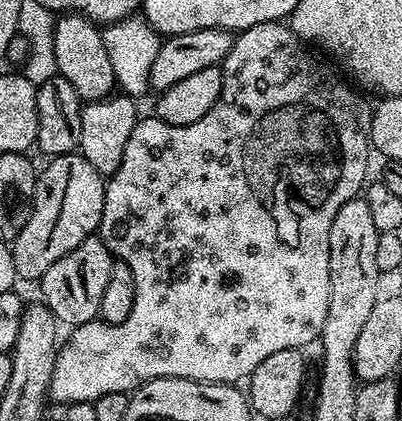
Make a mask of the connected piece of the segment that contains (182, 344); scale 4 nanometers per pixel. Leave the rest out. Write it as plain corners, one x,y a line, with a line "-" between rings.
279,21
279,22
276,22
276,23
261,23
261,24
260,24
260,25
252,25
252,26
251,26
251,27
250,27
250,28
248,28
248,29
247,29
247,31
244,31
244,32
241,32
241,34
239,34
239,35
238,35
238,36
237,36
237,38
235,38
235,40
234,40
234,44
233,44
233,45
232,45
232,49
231,49
231,50
230,50
230,52
229,52
229,53
228,53
228,57
227,57
227,58
226,58
226,60
224,60
224,62
222,62
222,63
221,63
221,65
220,65
220,66
221,66
221,68
222,68
222,88
221,88
221,89
220,89
220,97
219,97
219,98
218,98
218,100
217,100
217,101
216,101
216,105
212,105
212,109
208,109
208,113
204,113
204,117
200,117
200,121
192,121
192,125
180,125
180,126
179,126
179,127
177,127
177,126
176,126
176,125
168,125
168,124
167,124
167,123
165,123
165,122
164,122
164,120
163,120
163,119
159,119
159,118
157,118
157,117
151,117
151,119
146,119
146,117
142,117
142,118
139,118
139,120
138,120
138,122
137,122
137,123
135,123
135,125
134,125
134,128
133,128
133,129
132,129
132,137
128,137
128,145
127,145
127,146
126,146
126,148
124,148
124,161
120,161
120,169
116,169
116,173
115,173
115,174
114,174
114,175
111,175
111,176
109,176
109,179
108,179
108,182
107,182
107,185
106,185
106,196
105,196
105,197
104,197
104,213
103,213
103,214
102,214
102,216
101,216
101,217
100,217
100,225
99,225
99,226
98,226
98,230
97,230
97,234
98,234
98,235
99,235
99,236
100,236
100,238
101,238
101,239
102,239
102,240
103,240
103,241
104,241
104,245
105,245
105,246
106,246
106,248
107,248
107,249
108,249
108,250
110,250
110,253
111,253
111,255
113,255
113,256
114,256
114,258
115,258
115,260
117,260
117,262
120,262
120,263
123,263
123,264
124,264
124,265
128,265
128,269
132,269
132,281
136,281
136,297
135,297
135,298
134,298
134,300
133,300
133,301
132,301
132,313
128,313
128,321
124,321
124,322
123,322
123,323
108,323
108,324
105,324
105,325
102,325
102,326
99,326
99,328
100,328
100,329
99,329
99,331
90,331
90,330
94,330
94,329
87,329
87,328
86,328
86,327
85,327
85,326
82,326
82,325
78,325
78,326
75,326
75,327
74,327
74,328
73,328
73,330
71,330
71,331
74,331
74,332
72,332
72,333
71,333
71,335
70,335
70,336
68,336
68,337
67,337
67,339
66,339
66,336
65,336
65,339
64,339
64,342
63,342
63,343
62,343
62,344
61,344
61,346
59,346
59,349
58,349
58,356
57,356
57,357
56,357
56,365
55,365
55,366
54,366
54,368
53,368
53,369
52,369
52,381
51,381
51,382
50,382
50,394
49,394
49,398
50,398
50,399
51,399
51,400
53,400
53,402
54,402
54,399
55,399
55,401
56,401
56,402
58,402
58,403
59,403
59,405
65,405
65,404
67,404
67,403
93,403
93,402
94,402
94,400
96,400
96,399
99,399
99,398
100,398
100,397
104,397
104,393
120,393
120,392
121,392
121,391
125,391
125,392
127,392
127,393
133,393
133,392
135,392
135,391
137,391
137,390
138,390
138,388
139,388
139,387
141,387
141,386
142,386
142,384
144,384
144,383
148,383
148,382
150,382
150,380
152,380
152,379
191,379
191,380
192,380
192,381
196,381
196,382
197,382
197,383
229,383
229,384
231,384
231,385
238,385
238,384
241,384
241,382
240,382
240,381
241,381
241,379
242,379
242,382
243,382
243,381
246,381
246,380
249,380
249,377
250,377
250,375
251,375
251,373
253,373
253,372
254,372
254,370
255,370
255,369
256,369
256,365
260,365
260,361
264,361
264,360
266,360
266,359
267,359
267,358
268,358
268,356
270,356
270,354
271,354
271,353
280,353
280,349
306,349
306,346
308,346
308,345
309,345
309,343
310,343
310,342
312,342
312,341
313,341
313,339
314,339
314,342
315,342
315,340
317,340
317,339
318,339
318,338
319,338
319,336
321,336
321,333
322,333
322,330
323,330
323,329
324,329
324,317
328,317
328,289
329,289
329,288
330,288
330,270
329,270
329,269
328,269
328,237
329,237
329,236
330,236
330,234
331,234
331,233
332,233
332,221
333,221
333,219
335,219
335,218
336,218
336,213
340,213
340,205
344,205
344,204
345,204
345,203
346,203
346,202
347,202
347,201
349,201
349,200
350,200
350,199
352,199
352,198
355,198
355,196
357,196
357,195
358,195
358,194
359,194
359,192
361,192
361,191
362,191
362,190
363,190
363,188
365,188
365,187
366,187
366,186
367,186
367,183
368,183
368,178
367,178
367,179
366,179
366,170
368,170
368,169
369,169
369,167
370,167
370,155
371,155
371,156
372,156
372,144
371,144
371,142
370,142
370,117
371,117
371,114
372,114
372,107
371,107
371,104
369,104
369,105
368,105
368,104
366,104
366,103
365,103
365,101
364,101
364,100
362,100
362,99
361,99
361,97
360,97
360,96
358,96
358,95
357,95
357,93
358,93
358,94
359,94
359,92
358,92
358,91
357,91
357,90
355,90
355,88
354,88
354,87
353,87
353,86
351,86
351,84
350,84
350,83
349,83
349,82
347,82
347,80
346,80
346,79
345,79
345,78
342,78
342,79
343,79
343,80
342,80
342,79
337,79
337,77
336,77
336,76
334,76
334,75
333,75
333,73
332,73
332,72
330,72
330,71
329,71
329,69
328,69
328,68
326,68
326,67
325,67
325,65
324,65
324,64
322,64
322,63
321,63
321,61
320,61
320,60
318,60
318,59
317,59
317,57
318,57
318,58
319,58
319,56
318,56
318,55
317,55
317,54
314,54
314,55
315,55
315,56
314,56
314,55
309,55
309,53
308,53
308,52
306,52
306,51
309,51
309,50
308,50
308,47
307,47
307,44
305,44
305,43
303,43
303,42
302,42
302,40
301,40
301,39
299,39
299,38
298,38
298,36
297,36
297,35
295,35
295,34
294,34
294,32
293,32
293,30
291,30
291,28
290,28
290,27
289,27
289,26
287,26
287,24
286,24
286,23
285,23
285,22
282,22
282,21

